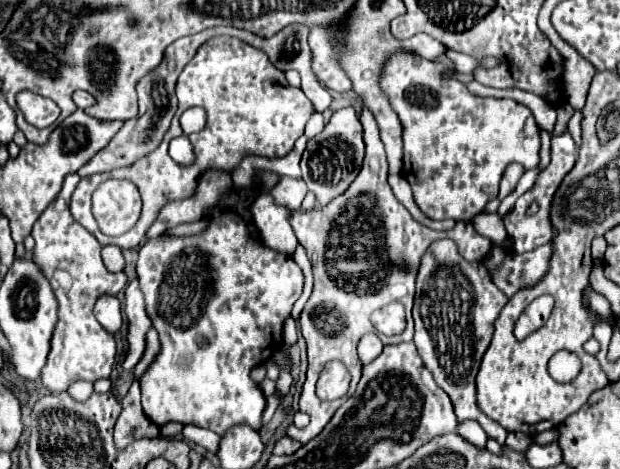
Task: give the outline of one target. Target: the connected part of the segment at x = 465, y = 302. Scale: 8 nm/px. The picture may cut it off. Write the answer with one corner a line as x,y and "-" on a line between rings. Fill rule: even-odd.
451,239
435,241
423,255
413,305
415,345
425,367
433,373
435,383
451,397
459,421
475,419
489,437
503,443
507,439
507,431
497,421
477,411
475,375
479,371
481,357
491,341
493,323
505,305
505,293
493,285
489,271
479,279
467,277
467,273
463,273
465,265
471,267
473,263
465,261
457,253
457,247
-
451,305
459,307
461,311
453,311

